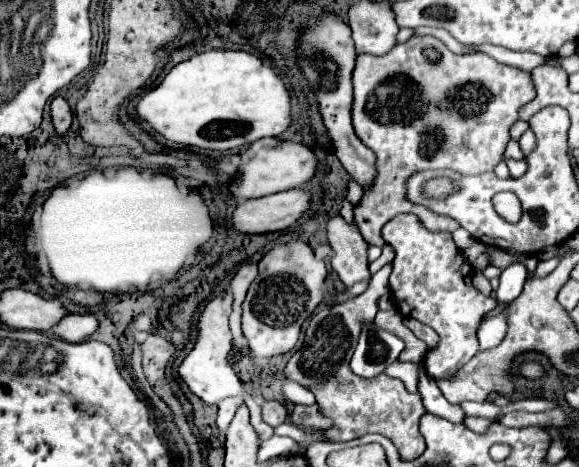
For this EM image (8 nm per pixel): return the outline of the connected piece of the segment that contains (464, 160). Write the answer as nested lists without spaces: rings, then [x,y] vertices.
[[[412,36],[408,42],[404,44],[396,44],[388,54],[384,56],[370,56],[370,54],[358,54],[356,58],[356,68],[354,68],[354,74],[352,74],[352,86],[354,86],[354,104],[352,104],[352,124],[354,124],[354,132],[356,136],[362,140],[362,144],[366,144],[374,154],[376,154],[376,176],[372,180],[372,184],[368,188],[364,188],[364,194],[360,198],[360,202],[354,206],[354,222],[362,234],[362,238],[372,244],[372,246],[378,246],[378,248],[384,248],[384,240],[382,240],[382,226],[392,220],[394,216],[398,214],[414,214],[418,216],[420,224],[426,226],[428,230],[432,232],[454,232],[458,228],[458,224],[450,218],[444,218],[444,216],[436,216],[432,214],[430,210],[426,210],[424,206],[412,206],[406,198],[404,198],[404,182],[406,182],[406,176],[410,176],[412,172],[416,170],[424,170],[424,168],[452,168],[452,170],[458,170],[462,174],[480,174],[480,172],[486,172],[486,170],[494,170],[494,166],[504,158],[504,150],[506,150],[506,144],[510,142],[510,126],[518,120],[518,108],[524,106],[526,102],[530,102],[534,98],[534,86],[532,86],[532,80],[530,80],[530,74],[524,72],[524,70],[518,70],[518,68],[512,68],[512,66],[506,66],[506,64],[500,64],[496,62],[494,58],[486,56],[486,54],[454,54],[450,52],[438,38],[434,36]]]

